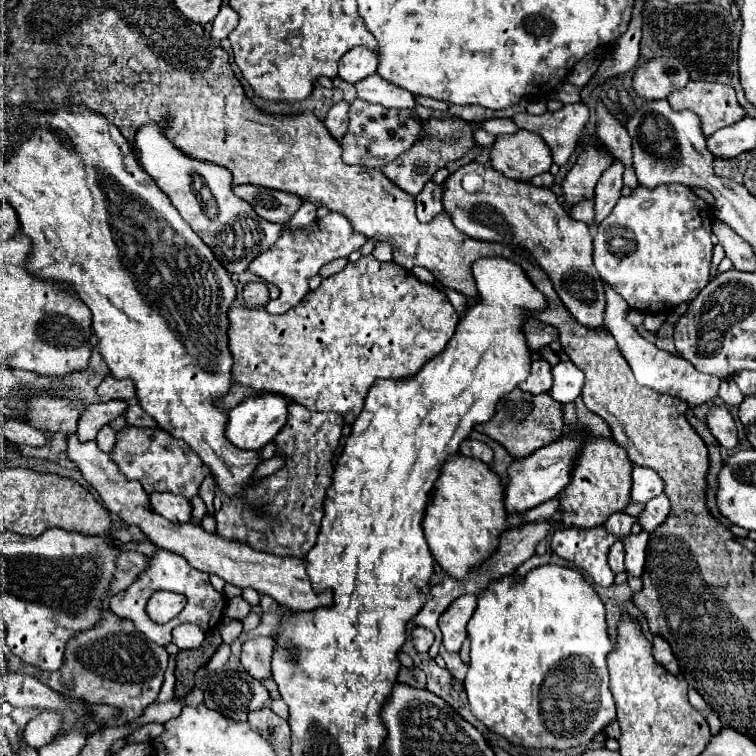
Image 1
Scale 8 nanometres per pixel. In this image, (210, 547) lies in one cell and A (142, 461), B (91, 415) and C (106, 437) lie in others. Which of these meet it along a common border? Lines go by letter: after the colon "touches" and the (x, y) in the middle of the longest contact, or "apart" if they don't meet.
A: touches (126, 476)
B: touches (83, 441)
C: touches (100, 448)

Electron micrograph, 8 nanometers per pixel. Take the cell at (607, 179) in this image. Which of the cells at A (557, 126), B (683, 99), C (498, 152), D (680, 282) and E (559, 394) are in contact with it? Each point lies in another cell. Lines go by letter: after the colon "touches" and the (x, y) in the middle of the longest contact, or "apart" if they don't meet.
A: apart
B: apart
C: apart
D: touches (609, 213)
E: apart

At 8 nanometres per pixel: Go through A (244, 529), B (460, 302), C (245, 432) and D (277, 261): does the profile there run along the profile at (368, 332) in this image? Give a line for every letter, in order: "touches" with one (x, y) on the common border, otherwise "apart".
A: touches (314, 410)
B: touches (450, 302)
C: touches (277, 393)
D: touches (286, 310)

